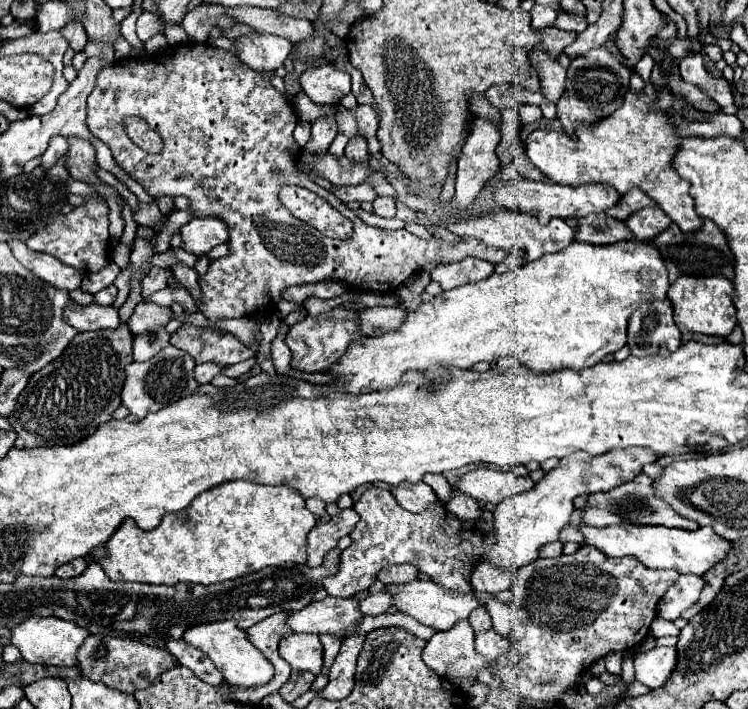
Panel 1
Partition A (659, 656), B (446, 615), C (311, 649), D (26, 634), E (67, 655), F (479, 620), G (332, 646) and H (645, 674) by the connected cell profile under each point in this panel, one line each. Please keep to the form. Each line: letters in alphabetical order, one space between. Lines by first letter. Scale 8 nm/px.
A H
B
C
D E
F
G

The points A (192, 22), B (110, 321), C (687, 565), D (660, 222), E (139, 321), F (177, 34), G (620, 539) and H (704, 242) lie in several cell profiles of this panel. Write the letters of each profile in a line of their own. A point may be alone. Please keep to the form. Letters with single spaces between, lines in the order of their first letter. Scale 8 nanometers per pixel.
A
B
C G
D
E
F
H

